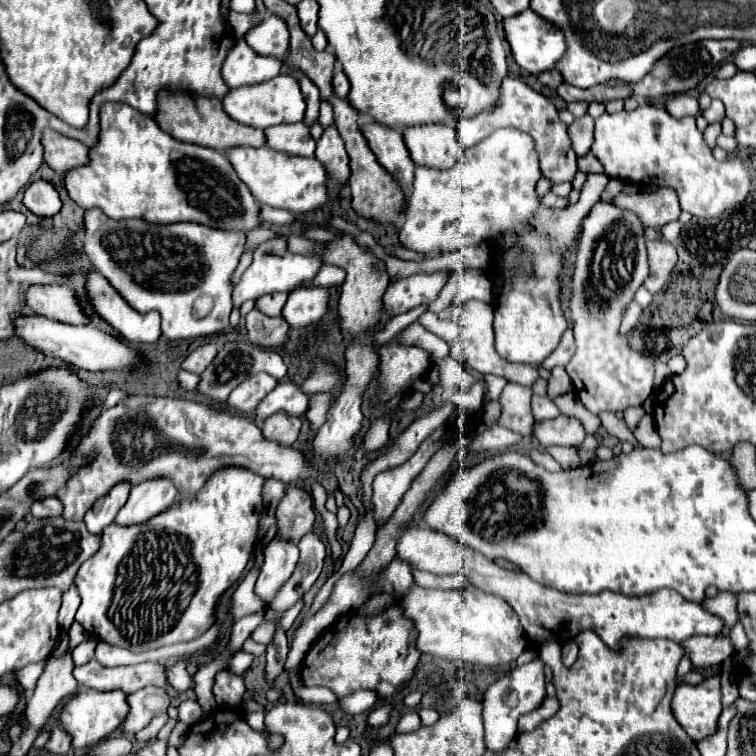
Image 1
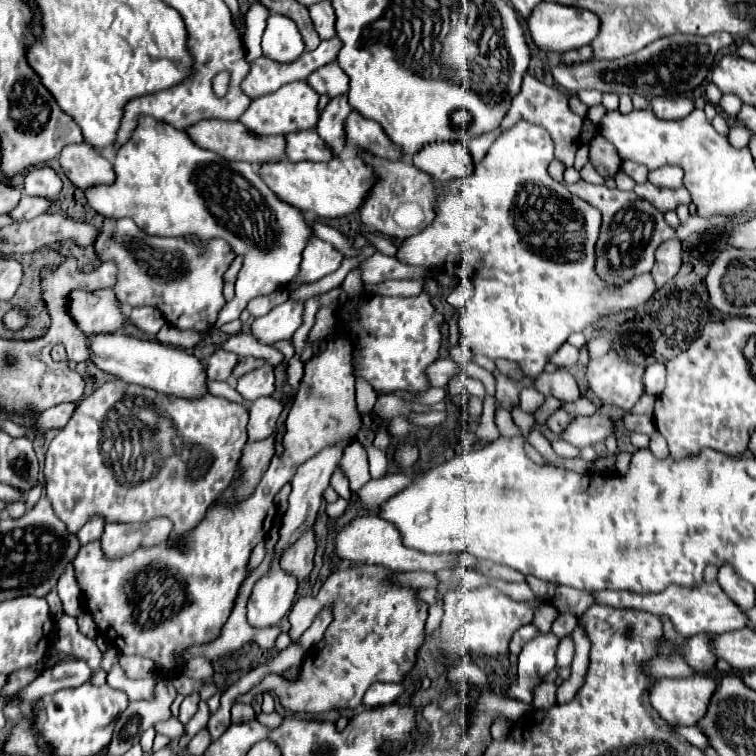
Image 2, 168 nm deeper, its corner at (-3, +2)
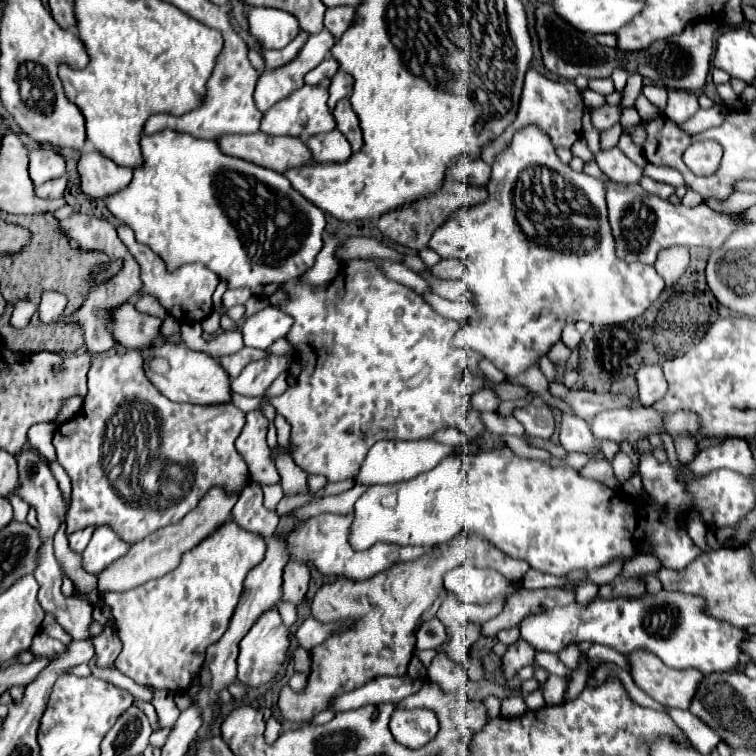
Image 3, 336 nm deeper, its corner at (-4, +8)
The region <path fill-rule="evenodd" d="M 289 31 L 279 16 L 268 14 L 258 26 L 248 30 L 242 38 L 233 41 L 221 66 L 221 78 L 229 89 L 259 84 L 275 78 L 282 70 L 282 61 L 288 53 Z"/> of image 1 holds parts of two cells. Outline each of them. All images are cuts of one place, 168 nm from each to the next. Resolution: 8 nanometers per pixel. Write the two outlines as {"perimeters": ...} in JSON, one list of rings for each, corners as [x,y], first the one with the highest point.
{"perimeters":[[[[268,14],[263,22],[246,32],[244,39],[253,51],[275,56],[281,62],[288,53],[289,31],[279,16]]],[[[242,37],[235,39],[229,48],[221,66],[221,78],[232,89],[263,83],[278,76],[281,70],[281,61],[253,51]]]]}

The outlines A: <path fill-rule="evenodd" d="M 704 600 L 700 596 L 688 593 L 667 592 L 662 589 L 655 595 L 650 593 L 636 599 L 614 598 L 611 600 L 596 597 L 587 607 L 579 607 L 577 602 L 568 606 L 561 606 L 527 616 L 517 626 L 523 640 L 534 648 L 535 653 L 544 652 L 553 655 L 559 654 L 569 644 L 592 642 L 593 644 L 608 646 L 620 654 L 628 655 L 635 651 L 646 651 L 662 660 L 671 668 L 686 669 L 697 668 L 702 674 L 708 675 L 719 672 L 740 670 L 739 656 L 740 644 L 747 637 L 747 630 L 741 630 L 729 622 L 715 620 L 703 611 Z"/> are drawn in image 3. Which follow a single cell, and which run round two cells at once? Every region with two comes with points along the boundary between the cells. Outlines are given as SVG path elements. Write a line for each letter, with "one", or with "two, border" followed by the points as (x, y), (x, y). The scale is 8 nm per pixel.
A: one

